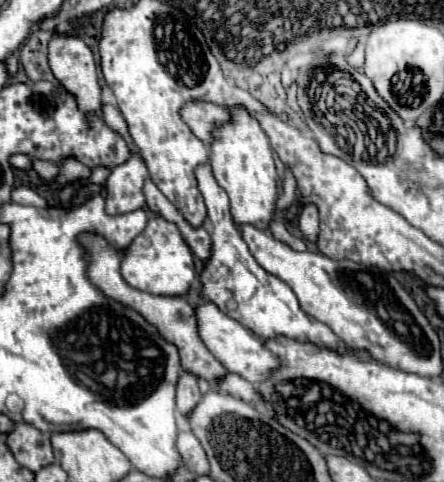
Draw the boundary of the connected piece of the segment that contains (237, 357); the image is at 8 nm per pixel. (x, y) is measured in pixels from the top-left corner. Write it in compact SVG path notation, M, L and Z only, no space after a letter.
M212 301L198 303L194 311L196 311L196 323L198 323L200 339L204 341L204 345L208 347L208 351L226 367L226 371L238 373L240 377L244 377L250 383L260 383L262 379L266 379L266 375L274 367L278 367L278 357L274 357L264 347L262 339L258 339L256 335L252 335L236 319L232 319L230 315L226 315L224 311L220 311Z

